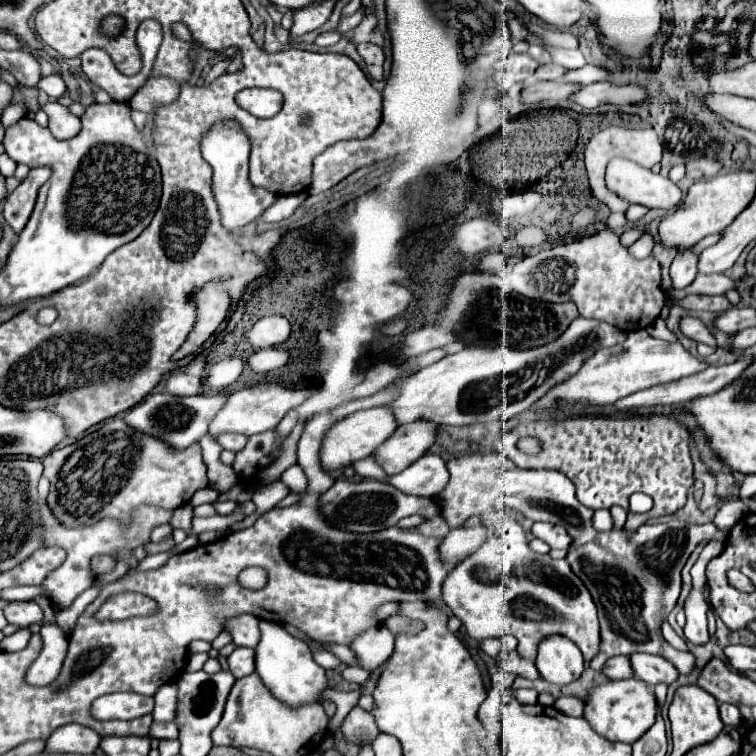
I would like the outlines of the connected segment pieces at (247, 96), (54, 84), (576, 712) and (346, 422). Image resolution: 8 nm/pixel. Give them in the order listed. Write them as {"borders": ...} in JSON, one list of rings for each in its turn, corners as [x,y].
{"borders":[[[[243,89],[235,97],[237,105],[257,117],[273,117],[281,111],[283,97],[275,89]]],[[[49,75],[49,77],[43,77],[37,83],[37,89],[45,91],[51,97],[61,97],[67,87],[65,87],[65,81],[59,75]]],[[[559,697],[555,699],[555,709],[559,709],[565,715],[573,715],[573,717],[581,717],[581,709],[583,709],[583,701],[576,697]]],[[[371,407],[371,409],[363,409],[363,411],[355,411],[351,415],[347,415],[343,421],[333,423],[321,441],[321,451],[319,451],[319,461],[323,471],[335,471],[335,469],[345,469],[349,465],[353,465],[355,461],[371,455],[371,451],[381,445],[389,435],[393,435],[393,431],[397,429],[395,417],[393,413],[389,413],[387,407]]]]}

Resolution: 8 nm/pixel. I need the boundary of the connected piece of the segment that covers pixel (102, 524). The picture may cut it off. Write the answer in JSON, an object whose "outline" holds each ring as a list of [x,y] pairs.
{"outline":[[[141,507],[137,509],[137,513],[133,515],[133,525],[129,529],[121,529],[121,525],[117,525],[117,521],[99,521],[97,525],[85,527],[85,529],[65,529],[61,527],[61,547],[67,551],[67,558],[59,569],[55,569],[45,581],[43,581],[43,589],[49,597],[49,601],[57,607],[69,607],[75,597],[83,593],[93,585],[93,574],[89,571],[89,561],[95,555],[115,555],[121,549],[135,549],[139,545],[149,543],[149,533],[153,527],[161,525],[161,523],[169,523],[171,519],[171,511],[163,511],[163,509],[153,509],[153,507]]]}

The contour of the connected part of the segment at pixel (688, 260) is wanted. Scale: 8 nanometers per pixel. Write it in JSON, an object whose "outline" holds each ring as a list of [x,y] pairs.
{"outline":[[[679,251],[671,263],[669,275],[671,275],[673,287],[677,289],[687,287],[697,275],[697,255],[693,255],[691,251]]]}

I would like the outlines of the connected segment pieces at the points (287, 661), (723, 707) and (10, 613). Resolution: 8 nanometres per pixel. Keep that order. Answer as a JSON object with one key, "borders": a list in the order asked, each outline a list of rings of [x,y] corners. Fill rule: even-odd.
{"borders":[[[[261,621],[259,629],[261,629],[261,641],[255,649],[257,653],[255,671],[265,683],[265,687],[271,691],[271,695],[291,709],[311,705],[311,703],[323,703],[325,701],[323,691],[327,689],[327,675],[325,675],[325,669],[321,669],[321,665],[313,661],[313,653],[307,647],[307,643],[291,637],[277,623]]],[[[721,703],[719,713],[721,713],[721,719],[725,725],[743,725],[743,715],[739,713],[739,709],[735,705]]],[[[9,601],[3,609],[9,623],[19,627],[29,627],[31,623],[41,623],[41,607],[35,601]]]]}

